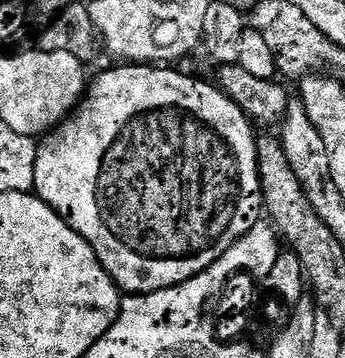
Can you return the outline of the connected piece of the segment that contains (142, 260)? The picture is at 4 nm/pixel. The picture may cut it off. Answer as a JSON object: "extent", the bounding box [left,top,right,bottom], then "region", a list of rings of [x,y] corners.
{"extent":[33,63,264,294],"region":[[[122,63],[117,67],[119,69],[100,74],[95,81],[93,78],[76,111],[41,138],[36,155],[33,192],[89,243],[98,256],[98,262],[106,268],[106,273],[123,294],[155,293],[200,275],[212,267],[212,263],[216,263],[216,259],[220,259],[228,247],[235,245],[244,235],[248,235],[248,231],[252,231],[254,225],[259,224],[264,206],[258,174],[258,137],[254,133],[255,126],[251,118],[217,84],[210,82],[209,85],[206,81],[185,77],[177,73],[174,67],[155,67],[150,63]]]}

